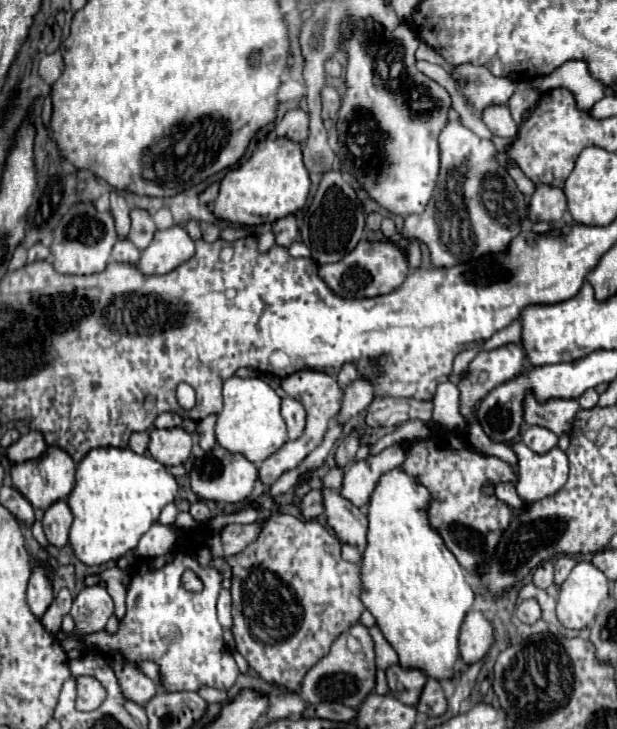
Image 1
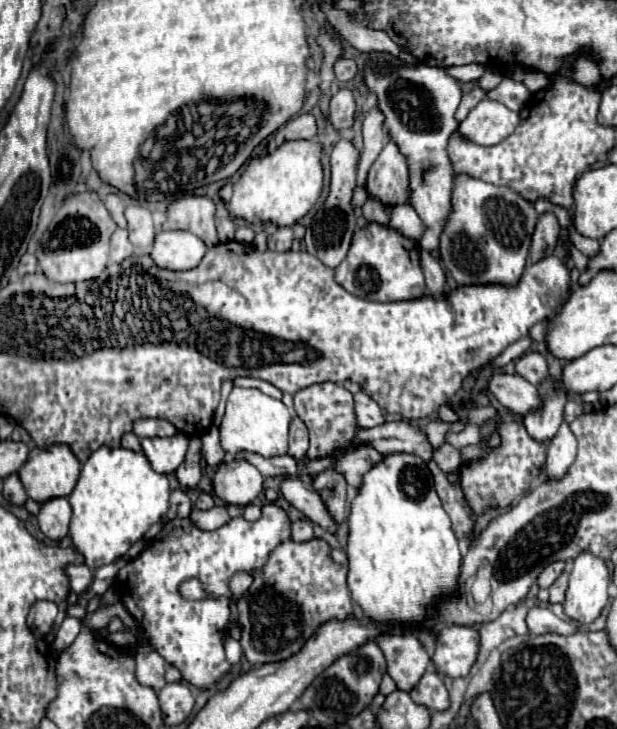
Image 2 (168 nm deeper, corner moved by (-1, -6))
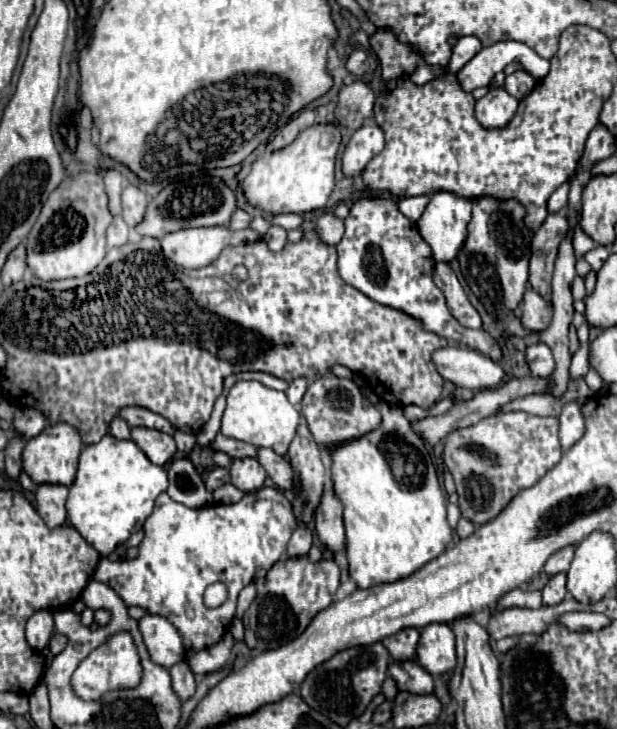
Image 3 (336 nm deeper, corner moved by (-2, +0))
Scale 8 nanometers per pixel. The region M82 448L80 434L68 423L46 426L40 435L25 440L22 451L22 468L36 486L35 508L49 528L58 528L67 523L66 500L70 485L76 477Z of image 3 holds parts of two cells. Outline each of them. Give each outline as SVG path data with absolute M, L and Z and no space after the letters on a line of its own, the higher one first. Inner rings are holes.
M56 423L56 425L46 426L40 435L25 440L22 451L23 471L29 475L36 487L45 484L57 484L70 488L76 477L82 448L83 443L80 434L72 425Z
M45 484L36 487L37 513L49 528L58 528L67 523L66 500L69 487L57 484Z

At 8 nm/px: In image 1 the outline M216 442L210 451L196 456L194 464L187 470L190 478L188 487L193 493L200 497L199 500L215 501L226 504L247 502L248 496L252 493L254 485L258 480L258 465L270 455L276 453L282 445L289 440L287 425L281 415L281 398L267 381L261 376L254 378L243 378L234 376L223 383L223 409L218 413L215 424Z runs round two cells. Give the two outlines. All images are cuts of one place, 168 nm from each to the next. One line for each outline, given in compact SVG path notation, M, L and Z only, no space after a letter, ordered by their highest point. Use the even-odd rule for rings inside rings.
M237 376L230 377L223 383L223 409L217 416L215 437L217 444L230 453L242 453L248 461L257 465L261 464L289 440L287 425L281 415L281 398L267 381L261 379L261 376L246 379Z
M215 444L210 451L202 453L201 456L204 457L200 459L200 456L196 456L196 461L187 470L190 478L188 487L200 497L199 500L216 503L223 501L226 504L247 502L258 480L258 465L248 461L242 453L230 453L220 444Z

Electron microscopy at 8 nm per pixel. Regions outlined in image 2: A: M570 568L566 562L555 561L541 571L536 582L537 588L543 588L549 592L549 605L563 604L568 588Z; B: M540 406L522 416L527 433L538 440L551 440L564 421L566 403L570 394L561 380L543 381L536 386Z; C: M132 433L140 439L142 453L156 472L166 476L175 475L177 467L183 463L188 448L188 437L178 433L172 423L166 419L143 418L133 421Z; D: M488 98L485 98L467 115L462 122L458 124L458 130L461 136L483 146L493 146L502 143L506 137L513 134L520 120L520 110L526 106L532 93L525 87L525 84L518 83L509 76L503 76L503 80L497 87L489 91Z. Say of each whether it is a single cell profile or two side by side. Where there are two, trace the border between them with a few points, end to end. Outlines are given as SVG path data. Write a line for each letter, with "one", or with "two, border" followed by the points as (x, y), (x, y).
A: two, border (568, 564), (558, 577), (548, 589)
B: one
C: two, border (178, 433), (171, 436), (152, 436), (140, 439)
D: two, border (488, 98), (498, 100), (508, 108), (519, 112)

